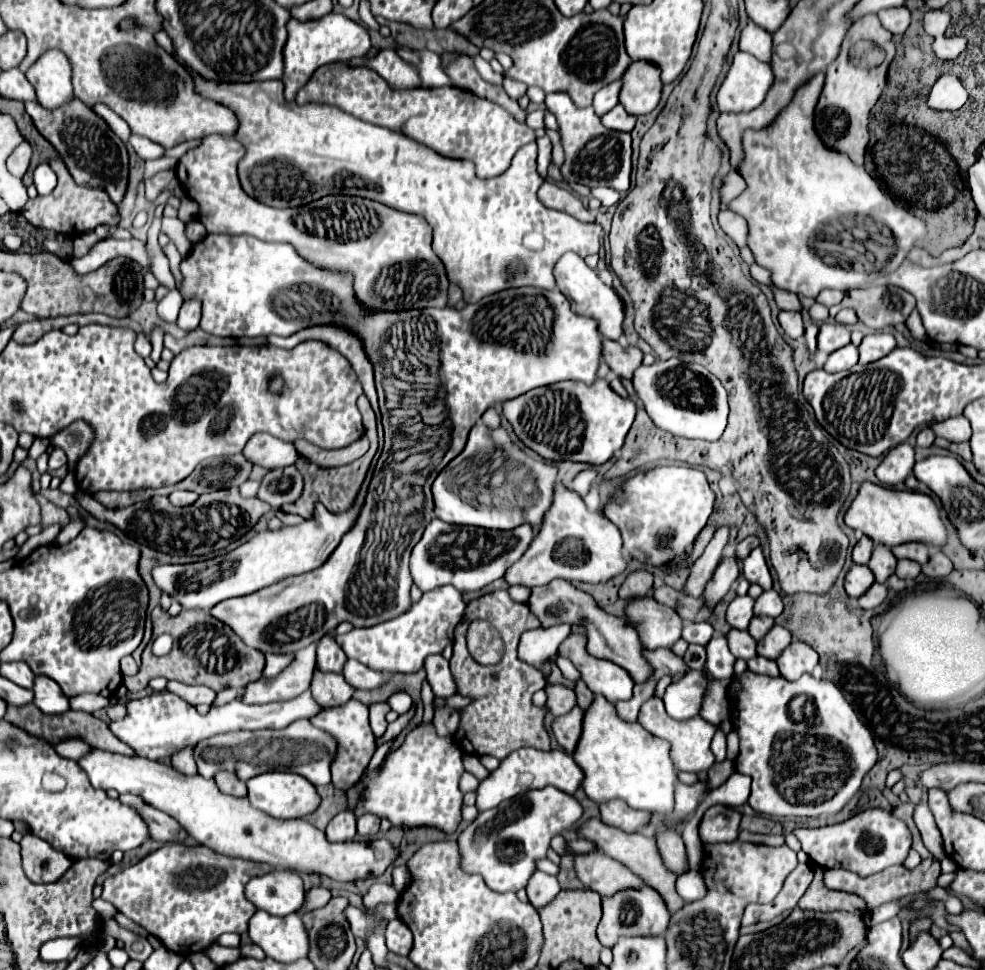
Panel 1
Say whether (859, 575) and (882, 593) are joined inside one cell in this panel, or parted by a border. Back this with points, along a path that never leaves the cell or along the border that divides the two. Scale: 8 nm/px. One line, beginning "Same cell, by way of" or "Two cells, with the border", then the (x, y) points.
Two cells, with the border (856, 600), (860, 599), (862, 596), (864, 596), (864, 594), (867, 594), (868, 590), (872, 587), (872, 584), (875, 584), (875, 582)

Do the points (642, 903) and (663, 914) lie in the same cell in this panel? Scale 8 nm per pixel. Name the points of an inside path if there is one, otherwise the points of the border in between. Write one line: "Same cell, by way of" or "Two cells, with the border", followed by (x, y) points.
Same cell, by way of (653, 908)

